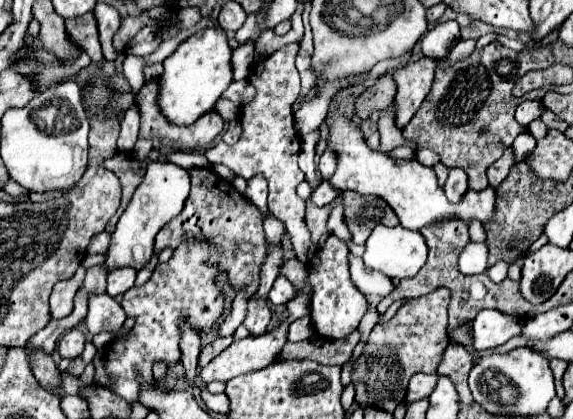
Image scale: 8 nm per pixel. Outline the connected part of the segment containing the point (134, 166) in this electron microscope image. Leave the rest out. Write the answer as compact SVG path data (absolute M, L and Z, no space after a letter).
M119 151L117 155L113 155L111 159L105 161L105 167L115 171L119 181L121 181L123 197L121 197L121 205L117 209L117 217L121 217L123 209L127 207L133 193L143 180L146 165L137 159L133 153L121 153Z

